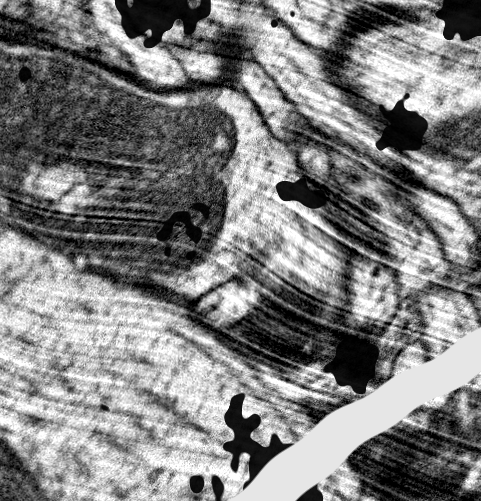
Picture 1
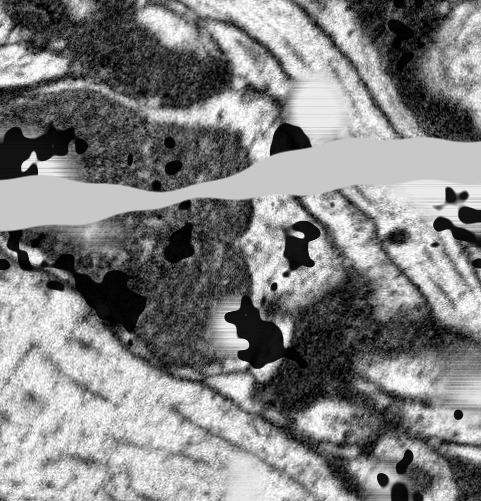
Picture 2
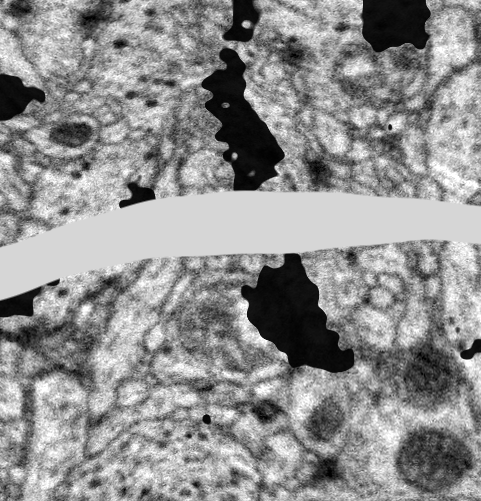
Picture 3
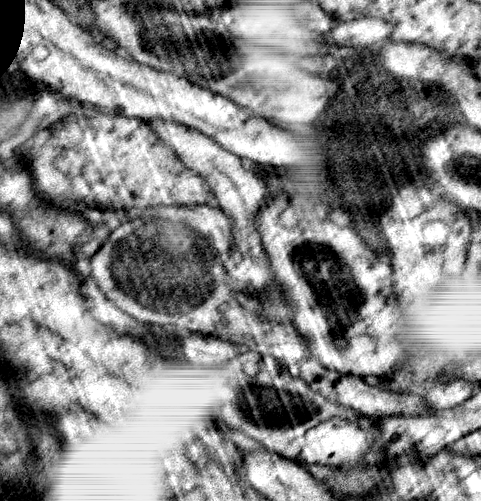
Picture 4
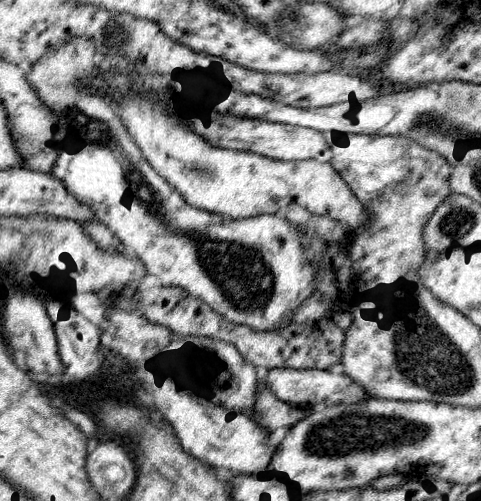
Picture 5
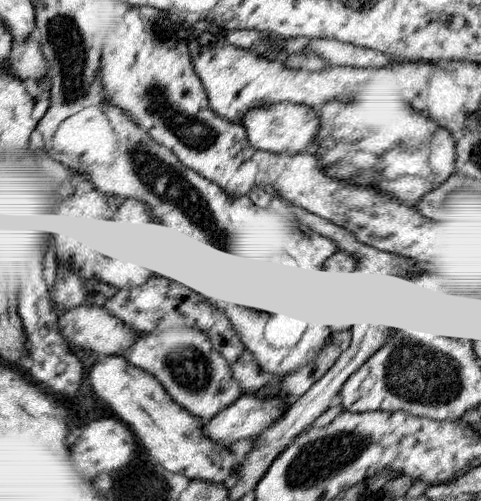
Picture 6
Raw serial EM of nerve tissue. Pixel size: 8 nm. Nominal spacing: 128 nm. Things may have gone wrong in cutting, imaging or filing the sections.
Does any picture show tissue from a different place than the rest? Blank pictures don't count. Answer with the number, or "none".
3

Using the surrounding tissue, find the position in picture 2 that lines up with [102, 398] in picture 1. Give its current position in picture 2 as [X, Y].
[128, 469]

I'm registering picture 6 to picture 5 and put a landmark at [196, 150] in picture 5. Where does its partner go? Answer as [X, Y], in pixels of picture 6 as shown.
[198, 117]

